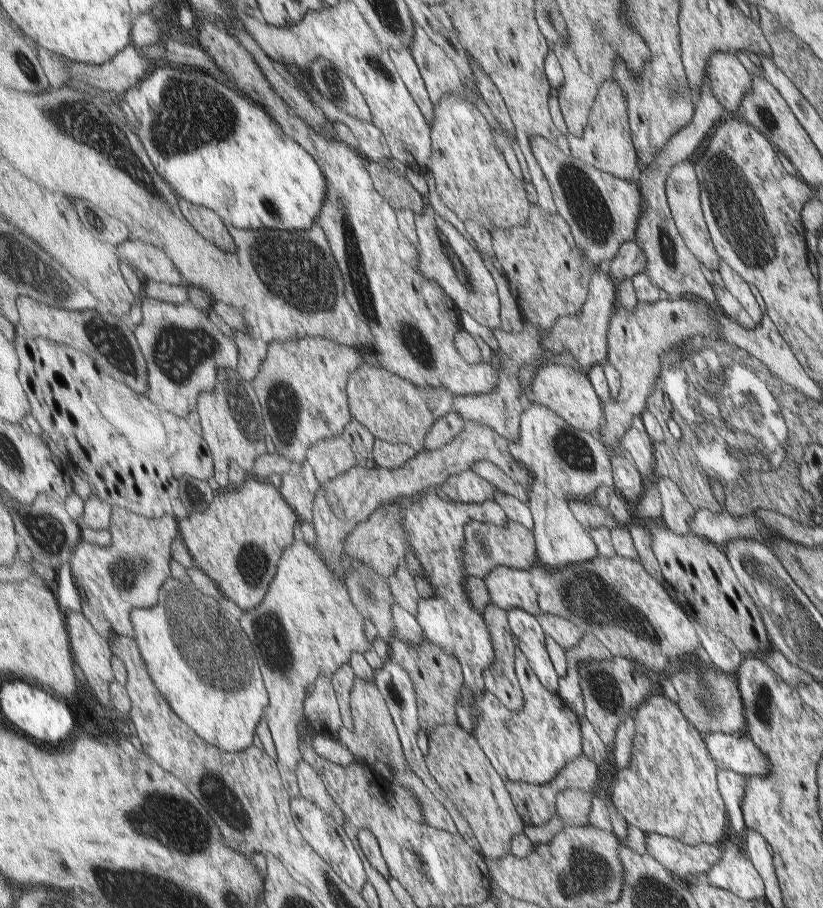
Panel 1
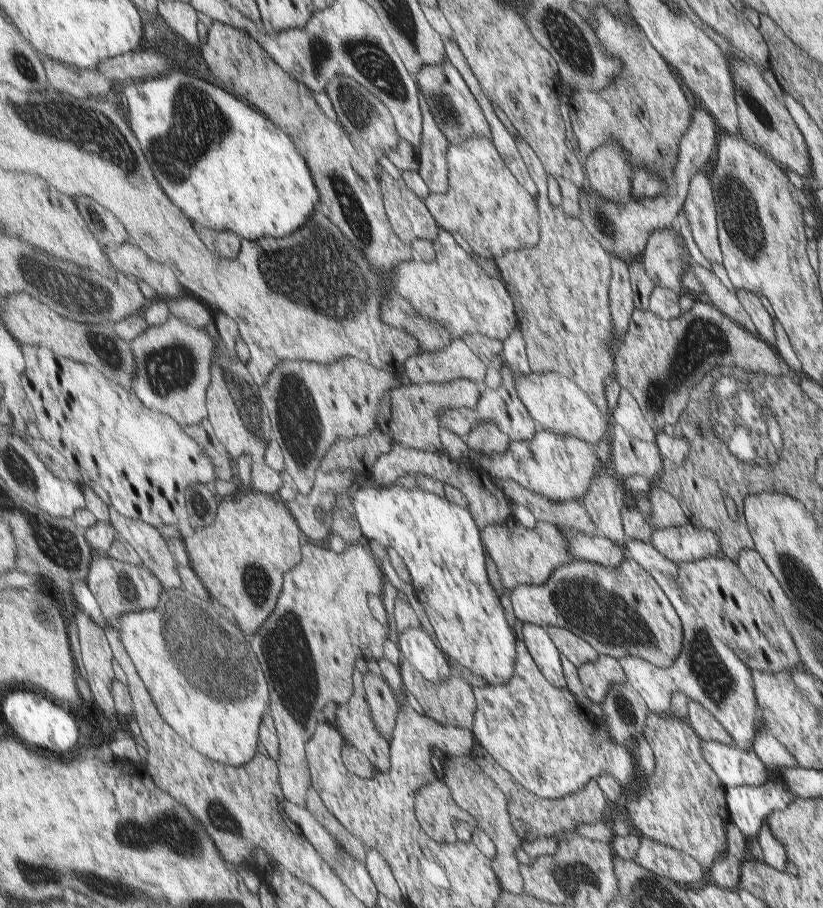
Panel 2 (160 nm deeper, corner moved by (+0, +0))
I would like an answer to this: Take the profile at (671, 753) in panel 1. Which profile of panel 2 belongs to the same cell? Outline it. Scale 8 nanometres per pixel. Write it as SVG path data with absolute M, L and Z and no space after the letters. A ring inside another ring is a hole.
M669 713L665 716L648 714L643 738L653 752L655 770L647 778L647 788L642 794L621 802L627 817L643 837L688 854L706 870L726 852L726 846L729 846L729 826L733 826L733 819L729 818L728 805L725 802L726 786L721 784L721 779L717 778L705 762L700 736L681 718L675 718Z

